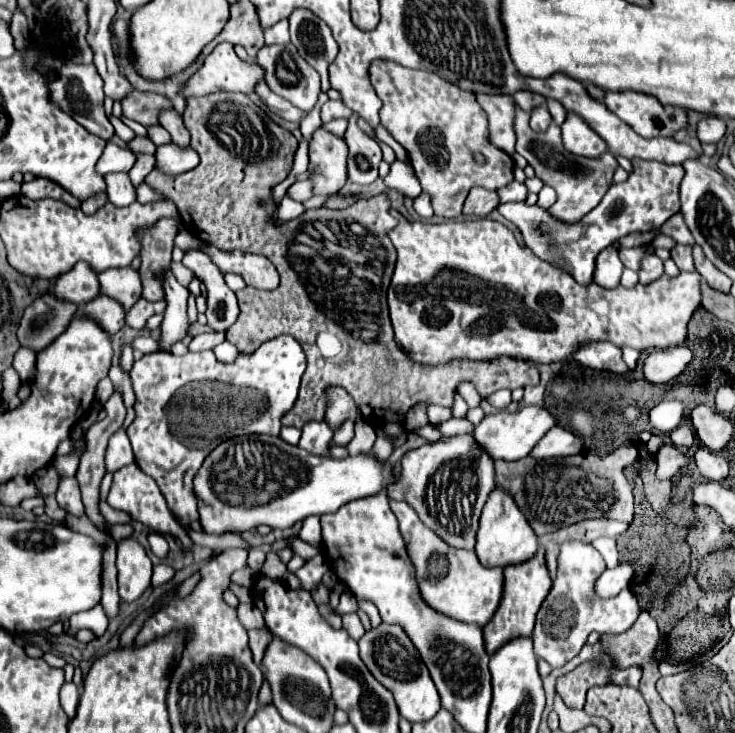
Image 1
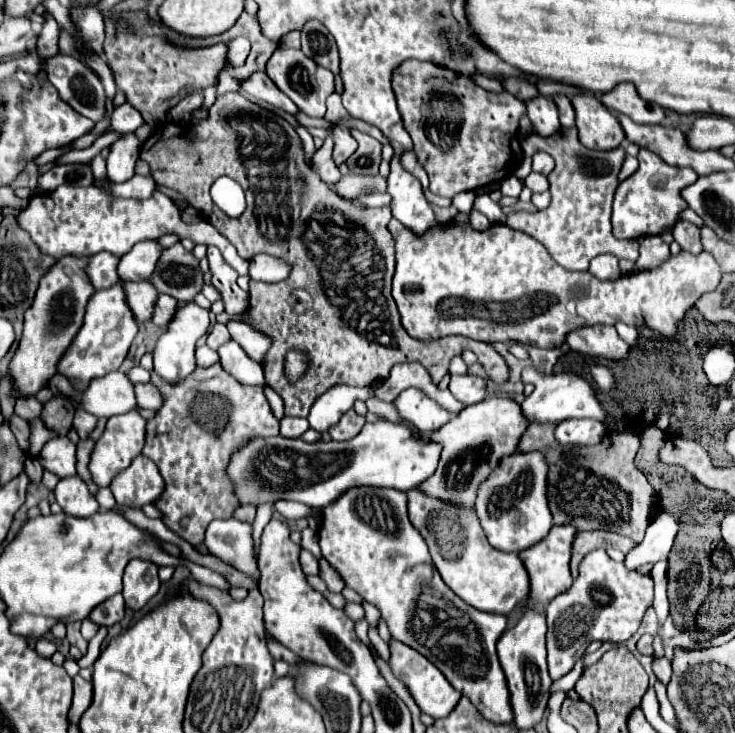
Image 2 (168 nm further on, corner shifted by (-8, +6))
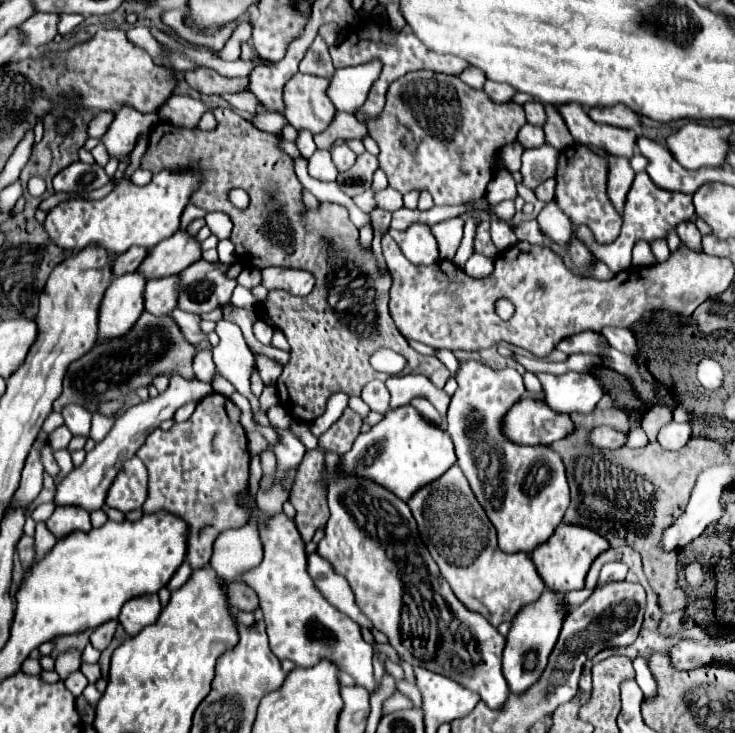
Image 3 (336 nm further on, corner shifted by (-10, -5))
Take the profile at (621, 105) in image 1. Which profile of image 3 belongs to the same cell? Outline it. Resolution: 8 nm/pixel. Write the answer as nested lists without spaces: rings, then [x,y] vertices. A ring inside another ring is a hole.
[[[624,104],[592,106],[592,108],[588,108],[588,116],[598,124],[630,128],[630,130],[636,130],[640,134],[640,118],[638,118],[638,114],[630,112],[630,108],[626,108]]]

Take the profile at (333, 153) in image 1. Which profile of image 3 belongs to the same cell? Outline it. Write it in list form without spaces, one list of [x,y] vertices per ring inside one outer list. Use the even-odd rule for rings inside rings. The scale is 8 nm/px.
[[[340,142],[340,144],[336,144],[336,146],[332,148],[332,160],[334,160],[338,172],[346,172],[346,170],[356,162],[356,158],[358,158],[358,156],[356,156],[344,142]]]

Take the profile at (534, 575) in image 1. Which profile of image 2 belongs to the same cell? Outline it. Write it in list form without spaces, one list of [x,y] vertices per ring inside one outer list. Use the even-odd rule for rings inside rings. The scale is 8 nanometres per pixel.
[[[554,525],[550,529],[550,533],[540,543],[536,543],[530,549],[520,551],[520,559],[528,571],[528,577],[530,577],[530,595],[526,597],[522,611],[528,611],[528,609],[544,611],[546,605],[556,595],[560,595],[562,591],[568,589],[568,585],[572,585],[568,561],[570,561],[570,545],[572,545],[574,533],[576,533],[576,529],[572,525]]]

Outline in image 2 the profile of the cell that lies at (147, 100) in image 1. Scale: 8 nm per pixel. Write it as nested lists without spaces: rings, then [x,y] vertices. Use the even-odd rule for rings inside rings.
[[[118,25],[116,43],[104,49],[106,63],[114,73],[116,85],[126,93],[130,105],[138,109],[150,127],[166,121],[166,111],[188,93],[218,85],[220,71],[228,65],[228,45],[218,43],[204,49],[178,49],[162,37],[140,37]]]

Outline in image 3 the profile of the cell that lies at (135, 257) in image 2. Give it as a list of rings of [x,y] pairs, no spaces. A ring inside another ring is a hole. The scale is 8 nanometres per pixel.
[[[174,232],[174,236],[162,240],[146,260],[140,264],[138,270],[146,272],[146,278],[154,276],[170,276],[174,272],[182,272],[190,264],[198,262],[202,258],[202,246],[196,240],[196,236],[190,236],[188,232]]]

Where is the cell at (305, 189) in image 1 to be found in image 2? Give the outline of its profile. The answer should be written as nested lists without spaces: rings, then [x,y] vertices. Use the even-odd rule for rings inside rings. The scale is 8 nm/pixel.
[[[344,175],[340,181],[330,185],[334,189],[334,193],[338,193],[340,197],[356,197],[360,191],[386,191],[386,179],[382,179],[380,175],[374,177],[358,177],[358,175]]]

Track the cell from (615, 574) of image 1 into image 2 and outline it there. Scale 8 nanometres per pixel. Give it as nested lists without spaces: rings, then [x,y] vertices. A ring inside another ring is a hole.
[[[664,511],[658,513],[658,517],[646,529],[646,537],[642,539],[642,543],[638,543],[624,557],[624,567],[638,569],[648,563],[666,561],[670,547],[674,543],[674,537],[678,533],[678,523],[680,523],[680,517],[668,515]]]

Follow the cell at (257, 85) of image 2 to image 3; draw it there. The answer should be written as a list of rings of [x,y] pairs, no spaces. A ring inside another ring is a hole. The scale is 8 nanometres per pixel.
[[[196,68],[184,72],[186,82],[196,88],[200,94],[224,94],[224,92],[242,92],[248,86],[248,78],[226,78],[210,68]]]

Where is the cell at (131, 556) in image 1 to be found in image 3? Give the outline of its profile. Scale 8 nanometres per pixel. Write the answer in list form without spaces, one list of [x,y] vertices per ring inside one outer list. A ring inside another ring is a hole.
[[[138,596],[122,606],[118,622],[124,626],[128,636],[136,636],[144,626],[154,624],[160,612],[158,596]]]

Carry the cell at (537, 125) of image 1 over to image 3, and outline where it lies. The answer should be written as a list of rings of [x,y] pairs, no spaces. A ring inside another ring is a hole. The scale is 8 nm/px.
[[[530,100],[530,102],[526,102],[522,108],[524,108],[526,118],[528,118],[528,122],[530,122],[530,124],[534,124],[534,126],[542,126],[542,120],[546,120],[544,104],[542,104],[542,102]]]

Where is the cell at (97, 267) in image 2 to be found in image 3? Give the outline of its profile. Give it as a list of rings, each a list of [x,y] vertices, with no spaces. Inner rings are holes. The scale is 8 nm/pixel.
[[[134,246],[134,248],[126,250],[124,254],[116,256],[116,260],[114,260],[114,278],[122,276],[122,274],[128,274],[128,272],[134,272],[140,266],[140,262],[146,258],[148,252],[150,252],[148,248]]]

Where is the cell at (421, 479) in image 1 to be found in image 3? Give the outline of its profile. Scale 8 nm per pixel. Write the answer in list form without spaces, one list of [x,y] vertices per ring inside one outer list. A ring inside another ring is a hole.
[[[522,398],[514,404],[502,426],[502,432],[506,432],[510,440],[526,446],[552,444],[574,430],[576,426],[568,414],[554,412],[544,400],[530,398]]]

